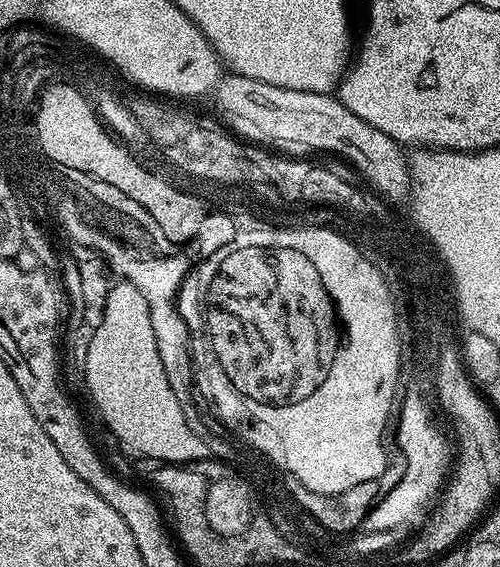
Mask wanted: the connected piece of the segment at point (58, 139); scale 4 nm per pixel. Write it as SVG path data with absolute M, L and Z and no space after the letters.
M50 85L48 90L43 92L39 107L42 108L42 140L46 150L49 150L54 158L66 162L66 165L81 167L85 174L91 174L94 178L106 174L104 184L113 184L114 187L120 188L124 196L132 196L132 200L136 200L136 204L142 205L143 208L150 207L150 200L152 204L156 204L156 198L162 196L163 183L158 182L158 178L150 178L150 174L143 173L126 154L117 150L117 146L111 146L106 135L95 126L85 102L82 102L78 94L60 85Z

